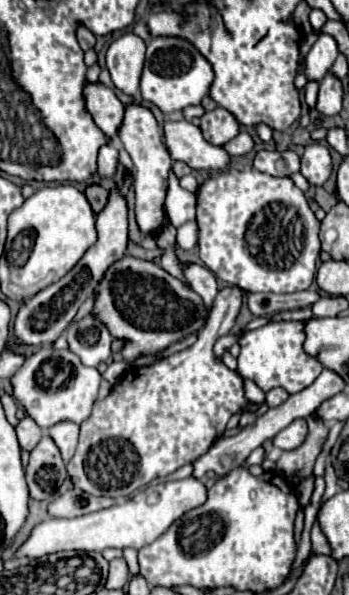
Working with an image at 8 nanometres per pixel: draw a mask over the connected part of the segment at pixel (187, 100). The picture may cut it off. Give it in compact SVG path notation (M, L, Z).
M154 37L146 49L146 63L140 79L142 99L156 105L162 113L182 111L188 105L198 105L214 81L210 63L184 39Z

